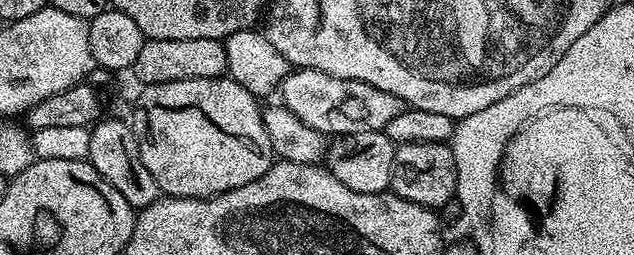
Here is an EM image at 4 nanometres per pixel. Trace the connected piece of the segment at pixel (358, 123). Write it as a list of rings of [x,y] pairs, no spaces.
[[[292,69],[281,87],[282,105],[292,112],[309,128],[325,136],[348,134],[354,136],[370,130],[386,131],[389,120],[401,116],[405,104],[389,92],[381,92],[364,82],[329,76],[320,70]]]

